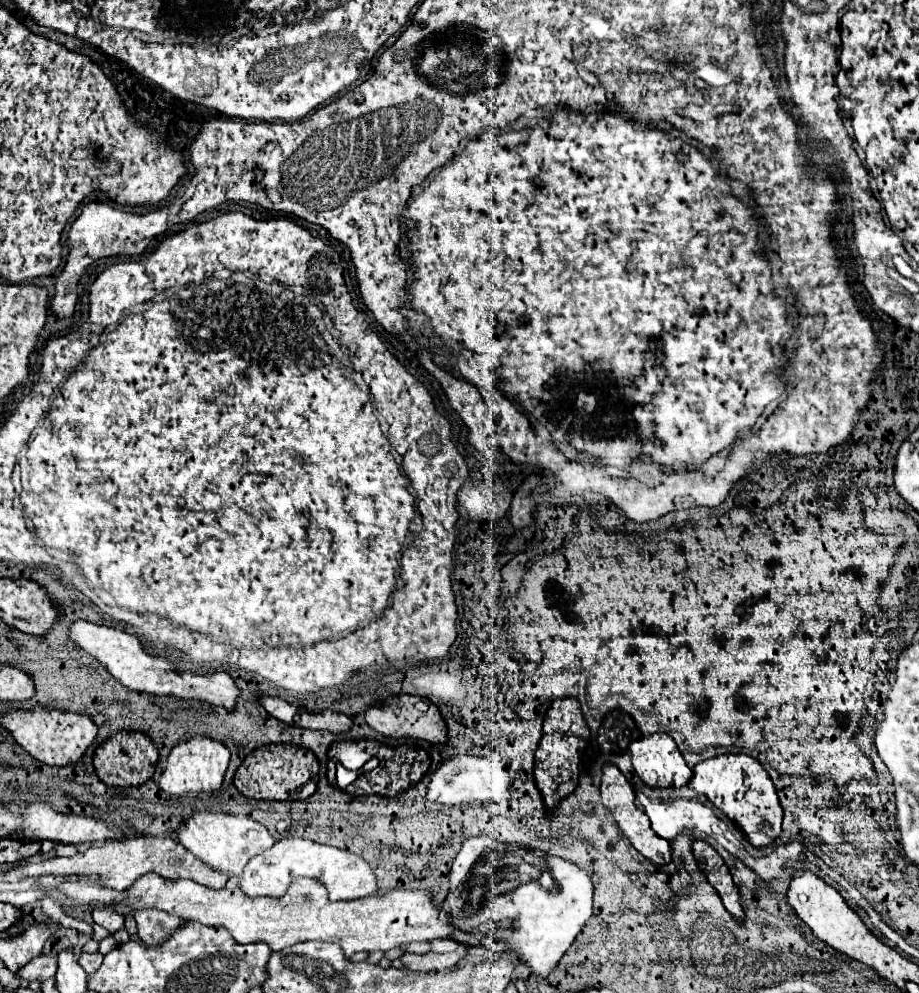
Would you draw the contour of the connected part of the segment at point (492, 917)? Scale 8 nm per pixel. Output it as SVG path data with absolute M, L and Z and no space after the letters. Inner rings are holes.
M488 835L470 837L464 841L450 871L450 891L446 897L448 917L458 933L468 933L482 923L512 919L512 929L494 933L494 941L504 943L508 953L514 953L536 977L548 977L574 937L580 933L592 915L592 881L586 871L576 865L532 849L516 849ZM530 861L546 861L546 871L552 873L552 889L538 883L542 865Z

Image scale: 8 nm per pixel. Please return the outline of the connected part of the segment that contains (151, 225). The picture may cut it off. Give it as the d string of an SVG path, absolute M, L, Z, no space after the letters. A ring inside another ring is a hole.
M104 201L86 203L84 213L80 213L80 217L72 223L72 227L68 231L66 265L64 265L62 275L56 279L56 293L50 301L50 309L60 317L72 315L76 299L78 299L76 297L78 279L82 277L84 269L92 261L96 261L100 257L110 257L110 255L142 255L150 243L150 237L164 233L164 229L168 227L168 221L170 221L170 215L166 213L166 209L156 209L156 211L138 215L138 213L120 211Z

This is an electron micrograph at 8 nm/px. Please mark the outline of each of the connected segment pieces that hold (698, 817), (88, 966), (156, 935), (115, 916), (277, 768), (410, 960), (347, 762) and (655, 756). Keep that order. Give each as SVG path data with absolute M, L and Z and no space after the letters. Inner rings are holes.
M636 791L636 799L644 807L648 819L652 823L652 829L656 831L656 835L660 835L666 841L672 841L672 839L676 839L682 833L686 833L690 837L704 837L704 835L700 835L700 833L704 833L706 837L712 837L718 843L736 843L736 837L730 833L726 823L716 817L712 808L698 803L694 799L674 797L674 799L668 799L668 801L660 801L660 799L648 799L640 791Z
M82 953L82 957L80 957L80 965L84 967L86 973L94 973L94 971L100 967L102 959L104 959L102 953Z
M144 909L144 911L134 911L134 919L138 923L138 937L154 947L160 945L160 941L168 939L168 935L184 925L182 919L176 919L176 915L168 915L164 911L156 909Z
M100 907L92 911L92 919L94 923L98 923L100 927L104 927L108 933L116 933L124 929L124 917L108 907Z
M292 745L258 747L250 755L246 755L244 763L238 767L234 785L244 797L252 799L266 799L266 801L308 799L318 789L318 759L314 757L314 753Z
M460 947L452 953L426 953L426 955L414 955L414 953L404 953L400 957L400 961L404 963L404 969L410 969L410 971L424 971L424 973L430 973L430 971L442 971L442 969L448 969L452 965L456 965L462 957L466 957L468 953L468 947Z
M350 741L332 745L332 747L330 747L330 753L328 753L328 771L326 771L328 781L330 781L334 787L338 787L338 783L336 783L336 765L342 763L342 765L344 765L346 769L350 769L350 771L360 769L362 763L366 763L368 759L372 759L372 755L374 755L372 749L374 749L374 745L370 745L370 741L366 743L366 749L362 749L362 747L356 745L356 743L350 743Z
M666 733L634 741L630 753L634 771L650 789L682 789L692 779L692 769Z

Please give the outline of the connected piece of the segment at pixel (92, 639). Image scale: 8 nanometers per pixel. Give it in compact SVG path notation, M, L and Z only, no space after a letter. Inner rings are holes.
M78 619L68 629L68 637L72 639L72 643L76 647L84 649L94 659L98 659L108 669L108 673L116 675L116 679L122 685L126 685L128 689L144 691L144 693L152 693L152 695L170 695L170 697L178 697L178 699L196 699L196 701L204 701L208 705L226 707L226 709L232 709L240 703L242 693L228 673L214 673L214 675L206 675L206 677L190 675L190 673L176 673L174 667L166 659L148 655L134 635L128 635L120 629Z

